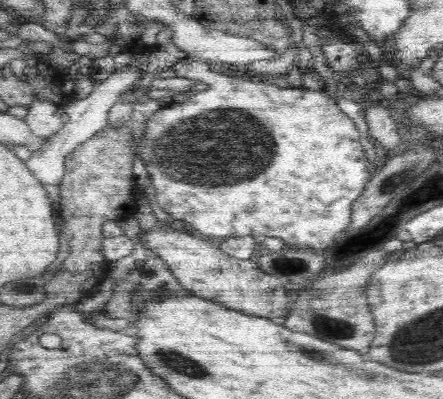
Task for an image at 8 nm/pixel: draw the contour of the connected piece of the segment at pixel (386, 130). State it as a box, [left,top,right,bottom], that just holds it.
[364,100,401,150]

